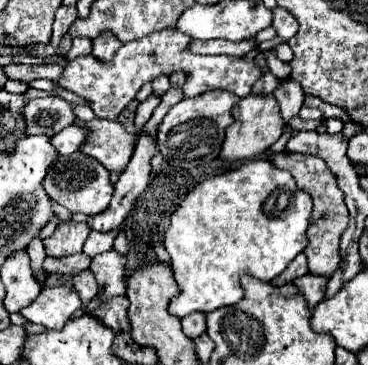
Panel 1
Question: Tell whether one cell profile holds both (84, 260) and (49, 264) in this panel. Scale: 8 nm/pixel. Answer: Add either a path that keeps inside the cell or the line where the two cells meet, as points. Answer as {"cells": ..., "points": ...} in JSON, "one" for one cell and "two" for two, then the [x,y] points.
{"cells":"one","points":[[67,269]]}

